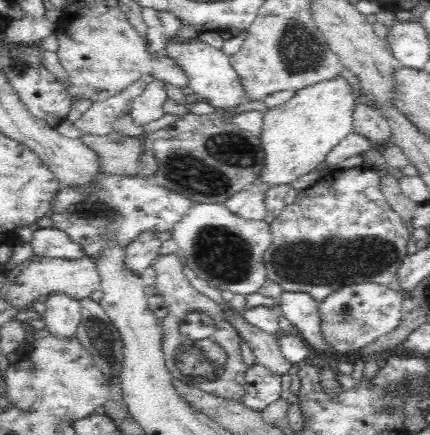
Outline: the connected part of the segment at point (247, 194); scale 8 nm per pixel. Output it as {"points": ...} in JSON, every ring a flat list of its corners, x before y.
{"points":[[257,183,248,184,244,190,231,195,222,205,235,217,249,221,264,221,266,213,263,207,263,195,268,189]]}

